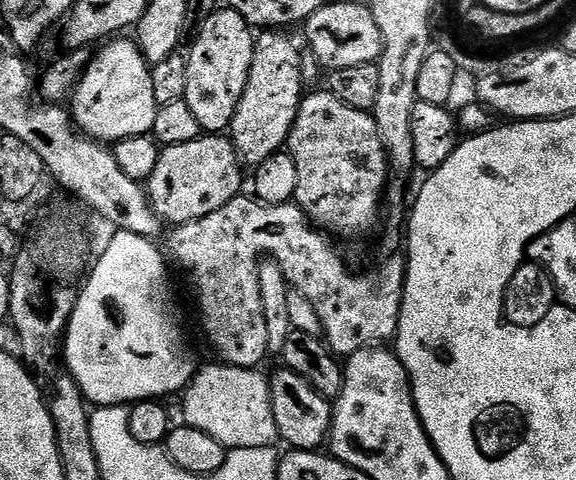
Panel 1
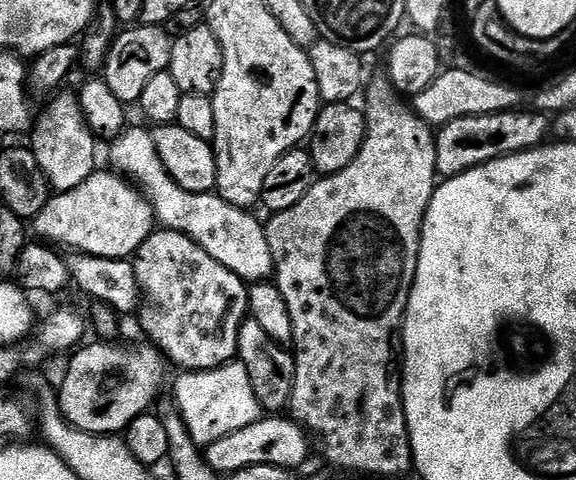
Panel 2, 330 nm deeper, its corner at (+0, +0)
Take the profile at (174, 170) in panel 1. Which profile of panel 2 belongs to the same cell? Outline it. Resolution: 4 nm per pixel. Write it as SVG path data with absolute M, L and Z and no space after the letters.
M96 170L80 186L69 192L49 195L46 206L31 221L31 231L52 246L65 244L73 253L98 258L127 260L154 231L154 217L148 201L115 171Z

